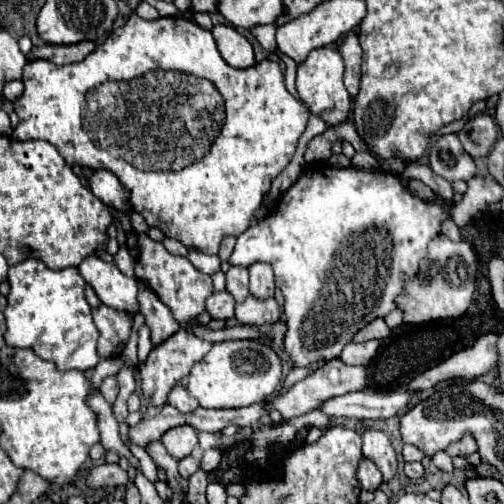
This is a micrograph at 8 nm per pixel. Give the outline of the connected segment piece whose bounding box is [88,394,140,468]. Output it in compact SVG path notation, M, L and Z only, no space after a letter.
M94 394L88 398L88 404L94 408L94 412L98 414L98 428L100 428L100 442L106 450L114 450L118 452L120 456L126 456L130 460L132 466L140 468L138 466L138 460L130 454L130 450L122 444L120 440L120 434L118 434L118 422L114 418L114 412L112 412L112 404L108 404L102 394Z

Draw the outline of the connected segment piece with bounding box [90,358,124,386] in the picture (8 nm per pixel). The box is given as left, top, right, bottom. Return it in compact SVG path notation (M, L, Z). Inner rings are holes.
M106 358L106 360L100 360L100 364L94 368L94 376L90 378L94 386L100 386L100 382L106 378L106 376L112 376L112 374L118 374L118 370L122 368L122 358Z

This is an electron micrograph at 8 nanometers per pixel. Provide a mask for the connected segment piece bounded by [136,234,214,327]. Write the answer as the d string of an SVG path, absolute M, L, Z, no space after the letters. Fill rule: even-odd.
M142 234L138 238L140 254L136 258L136 278L144 282L150 290L156 292L156 296L170 308L174 320L181 327L186 327L202 310L206 308L206 298L214 292L212 278L198 272L186 258L172 256L162 242L154 242L148 234Z

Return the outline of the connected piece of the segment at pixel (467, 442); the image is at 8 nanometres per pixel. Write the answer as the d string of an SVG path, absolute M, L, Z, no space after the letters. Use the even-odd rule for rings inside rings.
M466 434L466 436L462 436L458 442L454 442L454 444L450 444L448 448L446 448L446 452L450 454L450 456L468 456L468 454L474 454L478 450L478 444L476 444L476 440L474 440L474 436L470 436L470 434Z

